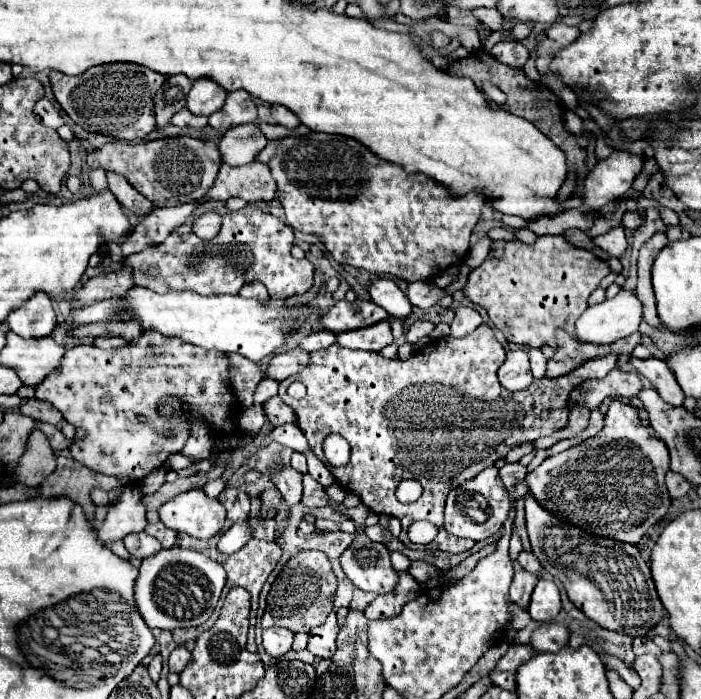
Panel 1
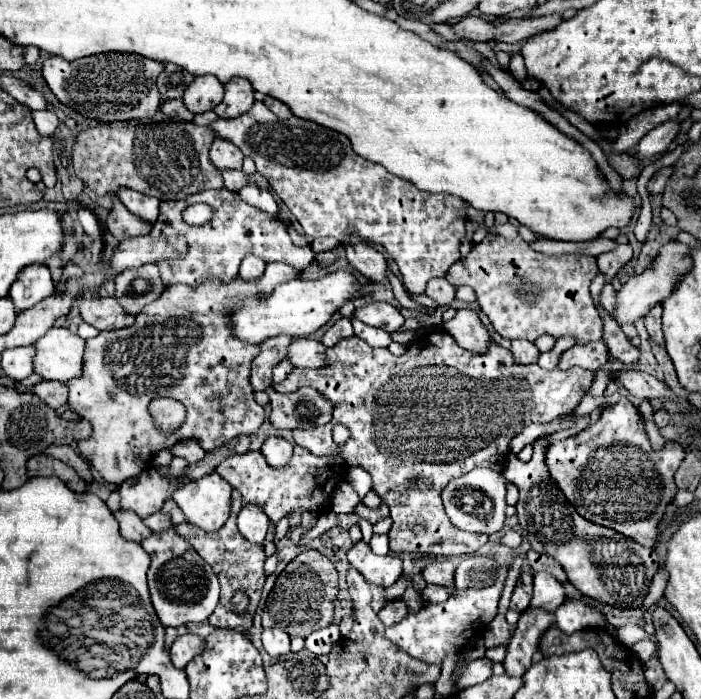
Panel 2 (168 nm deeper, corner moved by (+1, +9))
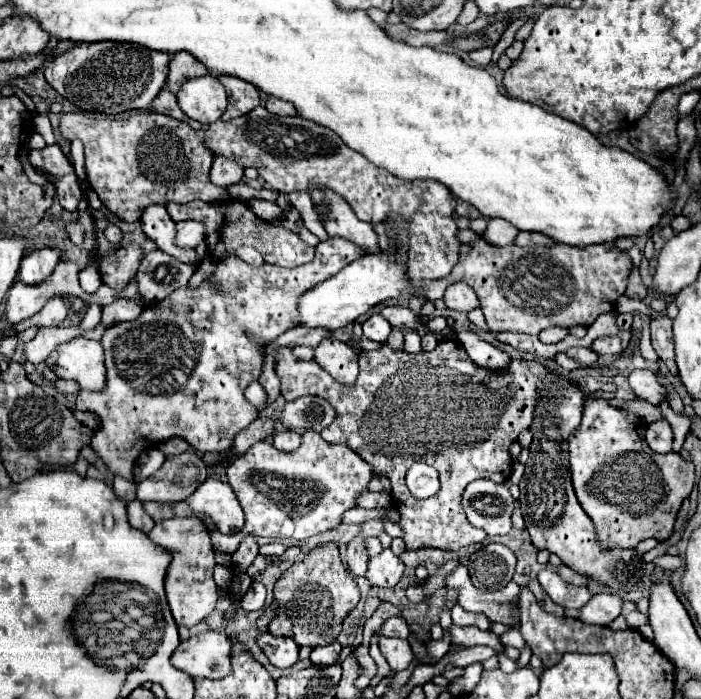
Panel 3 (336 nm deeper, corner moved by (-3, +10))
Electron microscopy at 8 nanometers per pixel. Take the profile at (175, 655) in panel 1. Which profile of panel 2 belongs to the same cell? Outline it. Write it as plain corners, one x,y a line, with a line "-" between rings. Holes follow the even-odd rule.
196,634
178,636
176,642
170,646
170,660
176,668
184,668
192,658
202,654
206,648
206,640

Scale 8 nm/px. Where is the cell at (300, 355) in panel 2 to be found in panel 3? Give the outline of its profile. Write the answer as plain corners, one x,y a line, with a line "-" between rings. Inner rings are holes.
334,339
322,341
318,347
314,347
314,361
340,383
356,381
358,353
342,341

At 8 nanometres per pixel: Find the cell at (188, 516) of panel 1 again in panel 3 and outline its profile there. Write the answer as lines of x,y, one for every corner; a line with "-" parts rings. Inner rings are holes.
208,477
186,503
196,515
206,515
224,535
234,535
244,525
244,513
230,485
218,477

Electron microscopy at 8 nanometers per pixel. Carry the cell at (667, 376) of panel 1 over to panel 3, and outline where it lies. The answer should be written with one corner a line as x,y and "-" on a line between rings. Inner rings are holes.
612,335
612,337
600,337
592,343
592,349
598,353
598,355
622,355
624,349
622,349
622,343
620,343
620,337
618,335

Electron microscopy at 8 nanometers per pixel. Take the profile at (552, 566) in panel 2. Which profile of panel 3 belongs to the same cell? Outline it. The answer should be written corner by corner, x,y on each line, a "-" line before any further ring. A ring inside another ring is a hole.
560,565
560,567
556,567
556,571
568,581
568,583
574,583
574,585
586,585
588,583
588,579
586,577
582,577
580,573
576,573
576,571
572,571
570,567
566,567
566,565

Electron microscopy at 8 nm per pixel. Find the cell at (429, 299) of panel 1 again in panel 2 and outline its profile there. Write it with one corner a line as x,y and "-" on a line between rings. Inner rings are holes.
432,278
426,286
426,294
434,298
440,306
450,306
456,296
456,286
452,286
446,278

